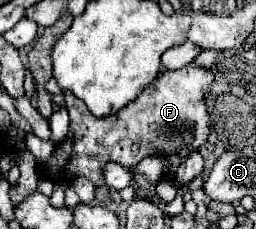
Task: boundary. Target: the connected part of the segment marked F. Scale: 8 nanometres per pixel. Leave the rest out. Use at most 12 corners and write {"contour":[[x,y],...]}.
{"contour":[[163,72],[109,118],[65,92],[71,128],[43,172],[103,184],[113,160],[205,152],[213,76]]}

